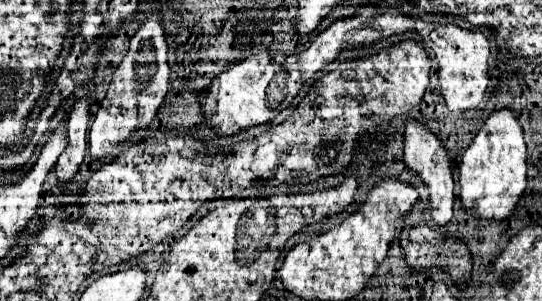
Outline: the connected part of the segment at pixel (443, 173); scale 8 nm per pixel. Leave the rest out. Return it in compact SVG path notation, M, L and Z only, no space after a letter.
M407 121L407 131L405 131L405 155L403 161L409 171L419 175L419 179L429 187L429 209L433 221L443 227L453 219L453 201L455 201L455 183L453 183L453 173L451 173L451 159L447 149L443 147L441 139L431 135L427 127L421 125L421 121Z

